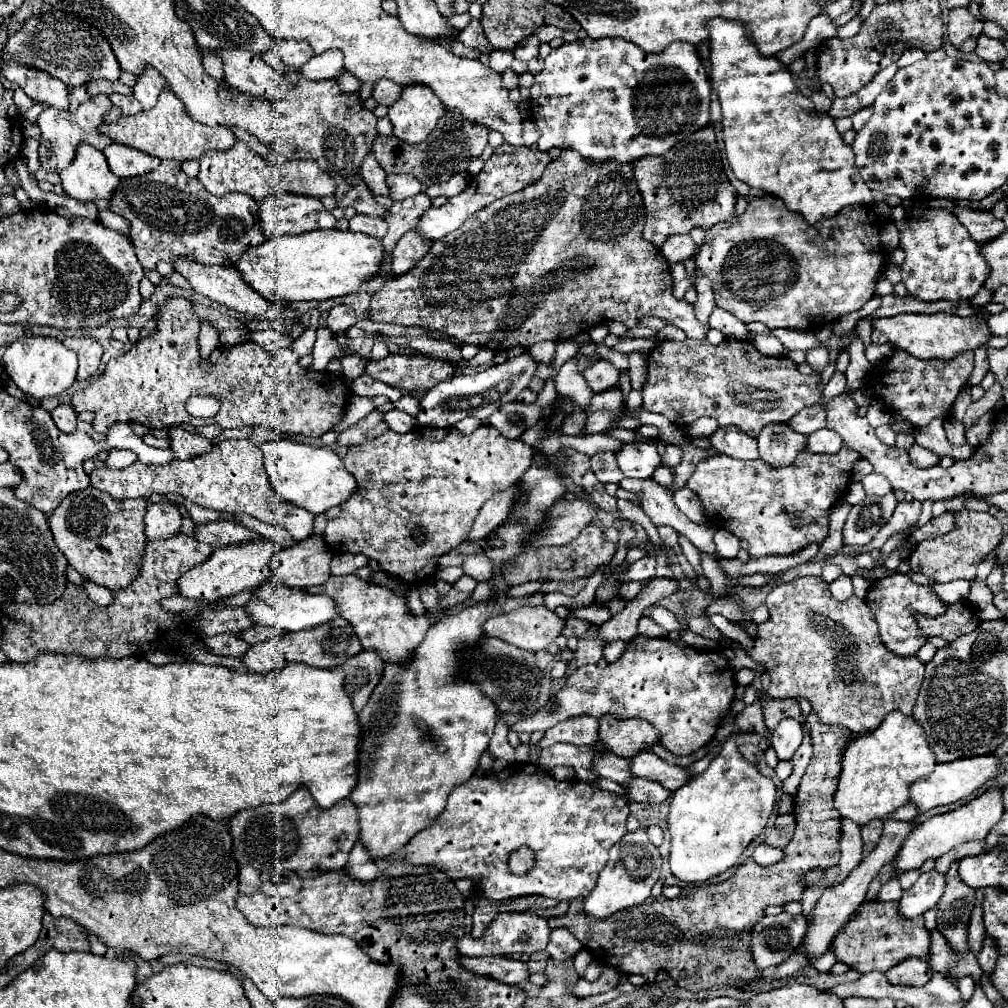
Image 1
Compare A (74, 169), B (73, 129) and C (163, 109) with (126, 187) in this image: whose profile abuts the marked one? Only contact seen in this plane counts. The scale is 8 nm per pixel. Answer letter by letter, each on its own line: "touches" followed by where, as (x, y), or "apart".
A: touches (114, 190)
B: apart
C: touches (171, 159)

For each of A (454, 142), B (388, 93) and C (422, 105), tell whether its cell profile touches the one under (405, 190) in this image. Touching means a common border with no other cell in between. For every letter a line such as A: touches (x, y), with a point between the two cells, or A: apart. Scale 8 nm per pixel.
A: touches (409, 174)
B: apart
C: apart

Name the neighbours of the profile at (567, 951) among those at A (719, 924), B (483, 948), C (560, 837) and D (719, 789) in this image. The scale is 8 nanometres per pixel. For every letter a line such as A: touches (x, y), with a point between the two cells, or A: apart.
A: touches (570, 931)
B: touches (548, 937)
C: apart
D: apart

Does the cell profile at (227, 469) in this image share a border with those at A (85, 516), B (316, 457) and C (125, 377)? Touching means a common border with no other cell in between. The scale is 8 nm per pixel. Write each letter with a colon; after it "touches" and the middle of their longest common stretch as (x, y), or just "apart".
A: touches (115, 497)
B: touches (274, 489)
C: touches (231, 439)

